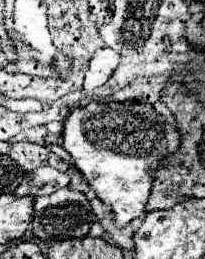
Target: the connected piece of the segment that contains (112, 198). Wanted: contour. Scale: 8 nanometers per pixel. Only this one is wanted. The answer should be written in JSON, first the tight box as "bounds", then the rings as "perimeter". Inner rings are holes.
{"bounds":[63,101,179,227],"perimeter":[[[137,101],[95,103],[71,111],[63,125],[63,147],[73,157],[73,165],[83,173],[95,195],[111,207],[117,227],[125,227],[135,217],[145,215],[155,169],[163,157],[179,145],[179,133],[155,109]]]}

